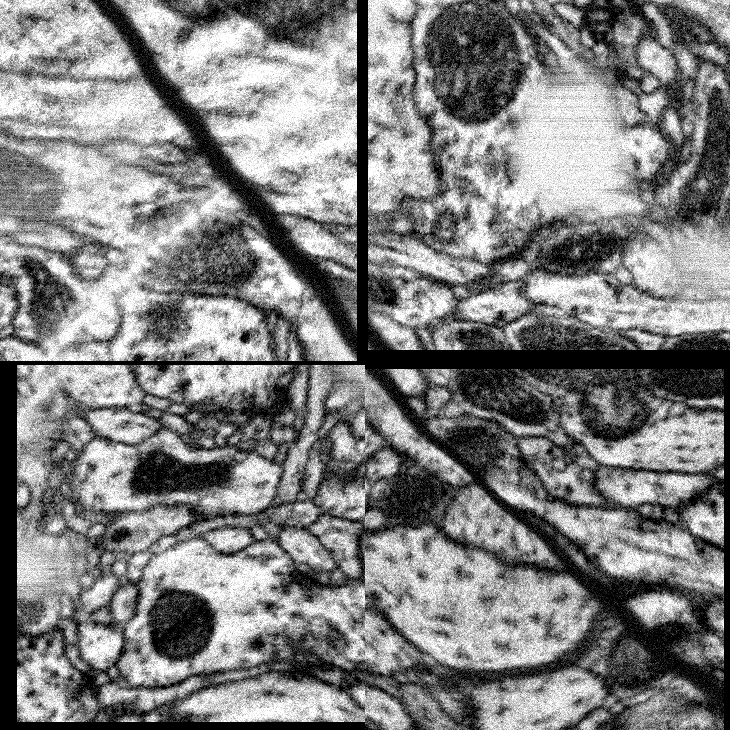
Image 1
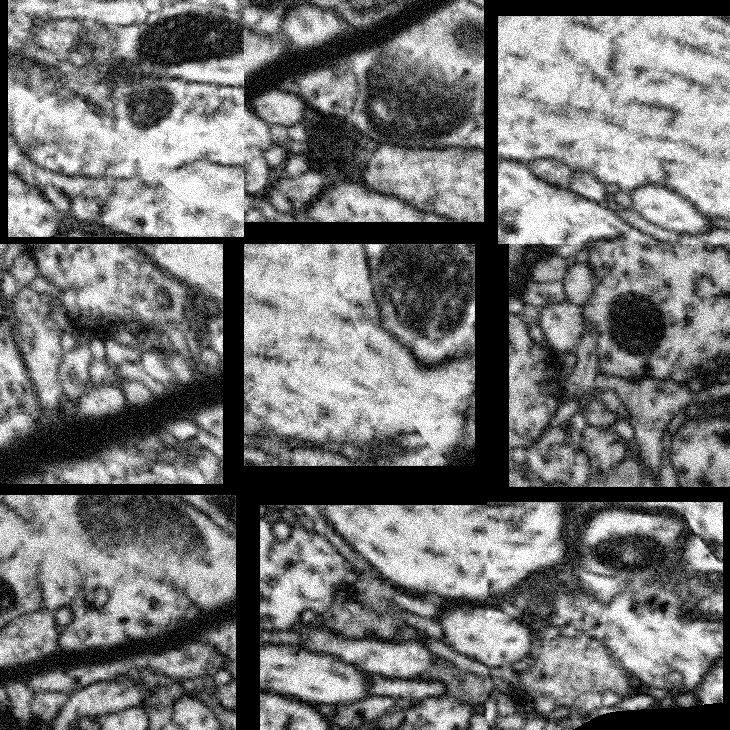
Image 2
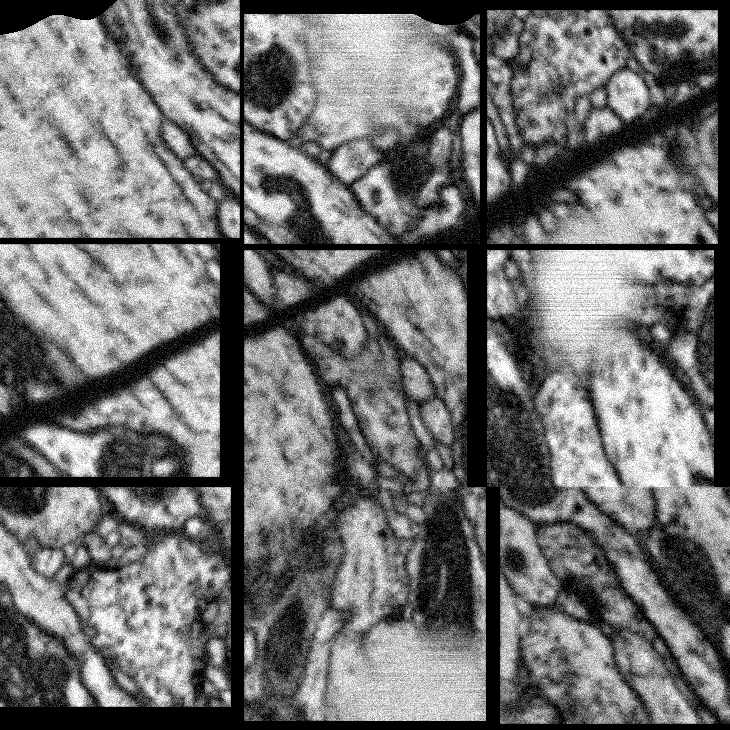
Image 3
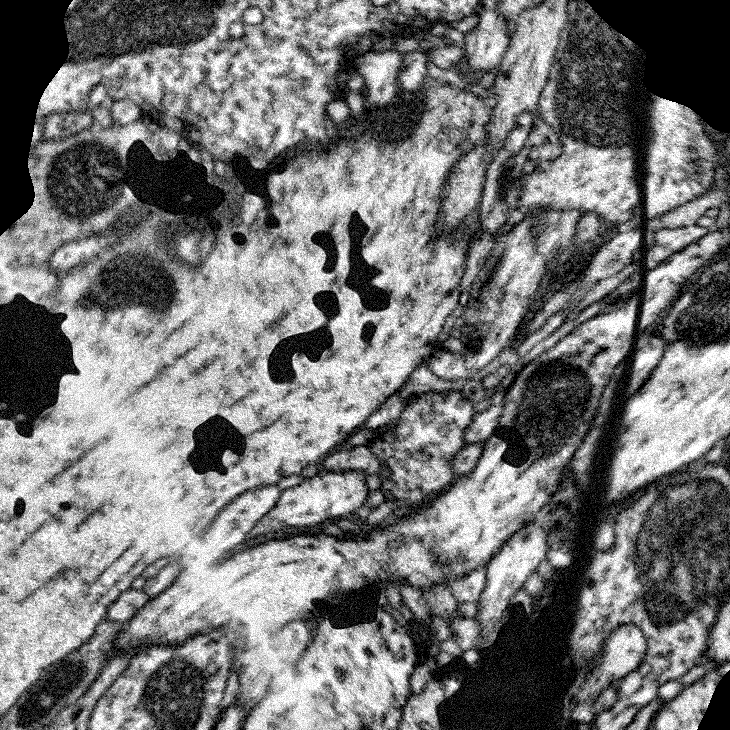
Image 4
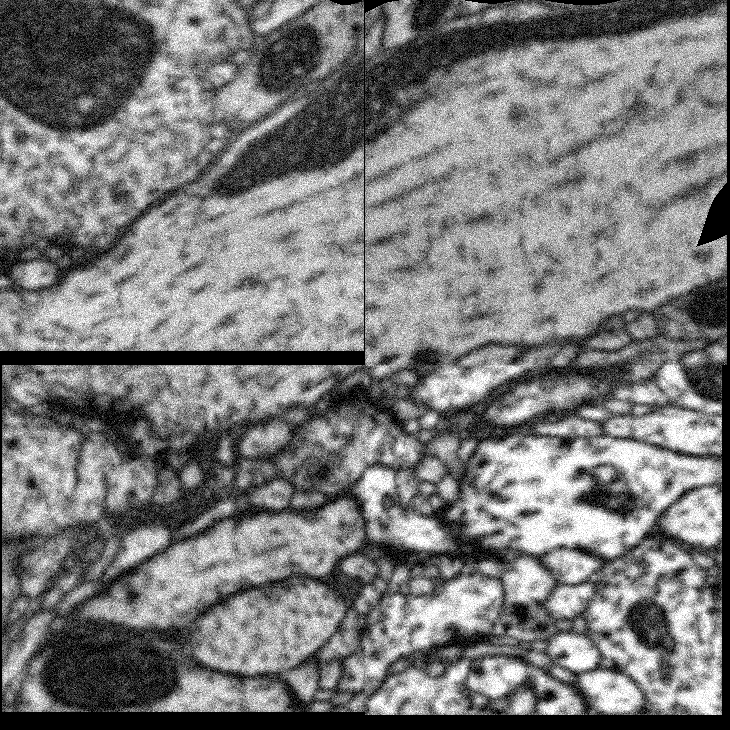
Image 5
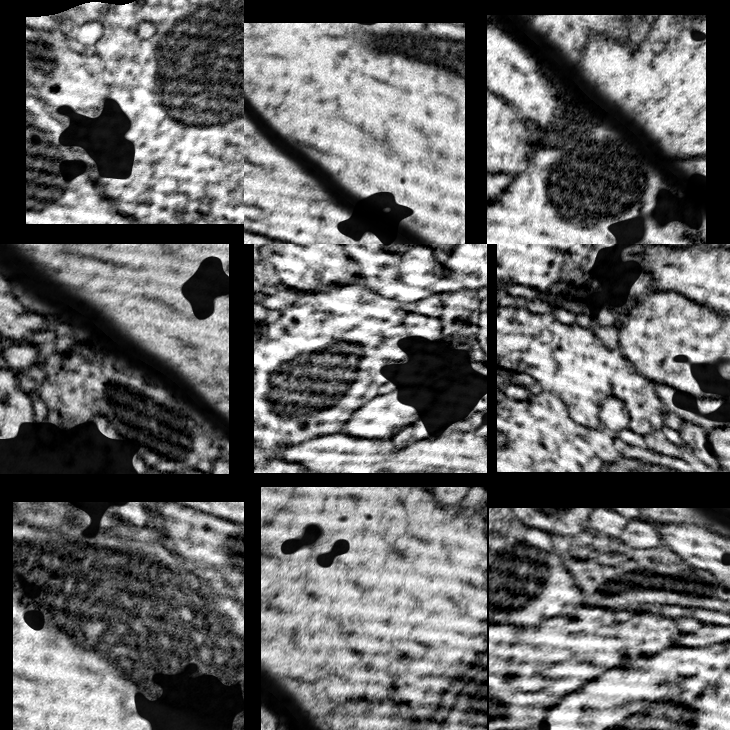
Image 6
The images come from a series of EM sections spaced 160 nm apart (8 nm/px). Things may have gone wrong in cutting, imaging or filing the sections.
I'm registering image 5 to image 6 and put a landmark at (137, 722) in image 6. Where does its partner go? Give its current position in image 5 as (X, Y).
(340, 180)

